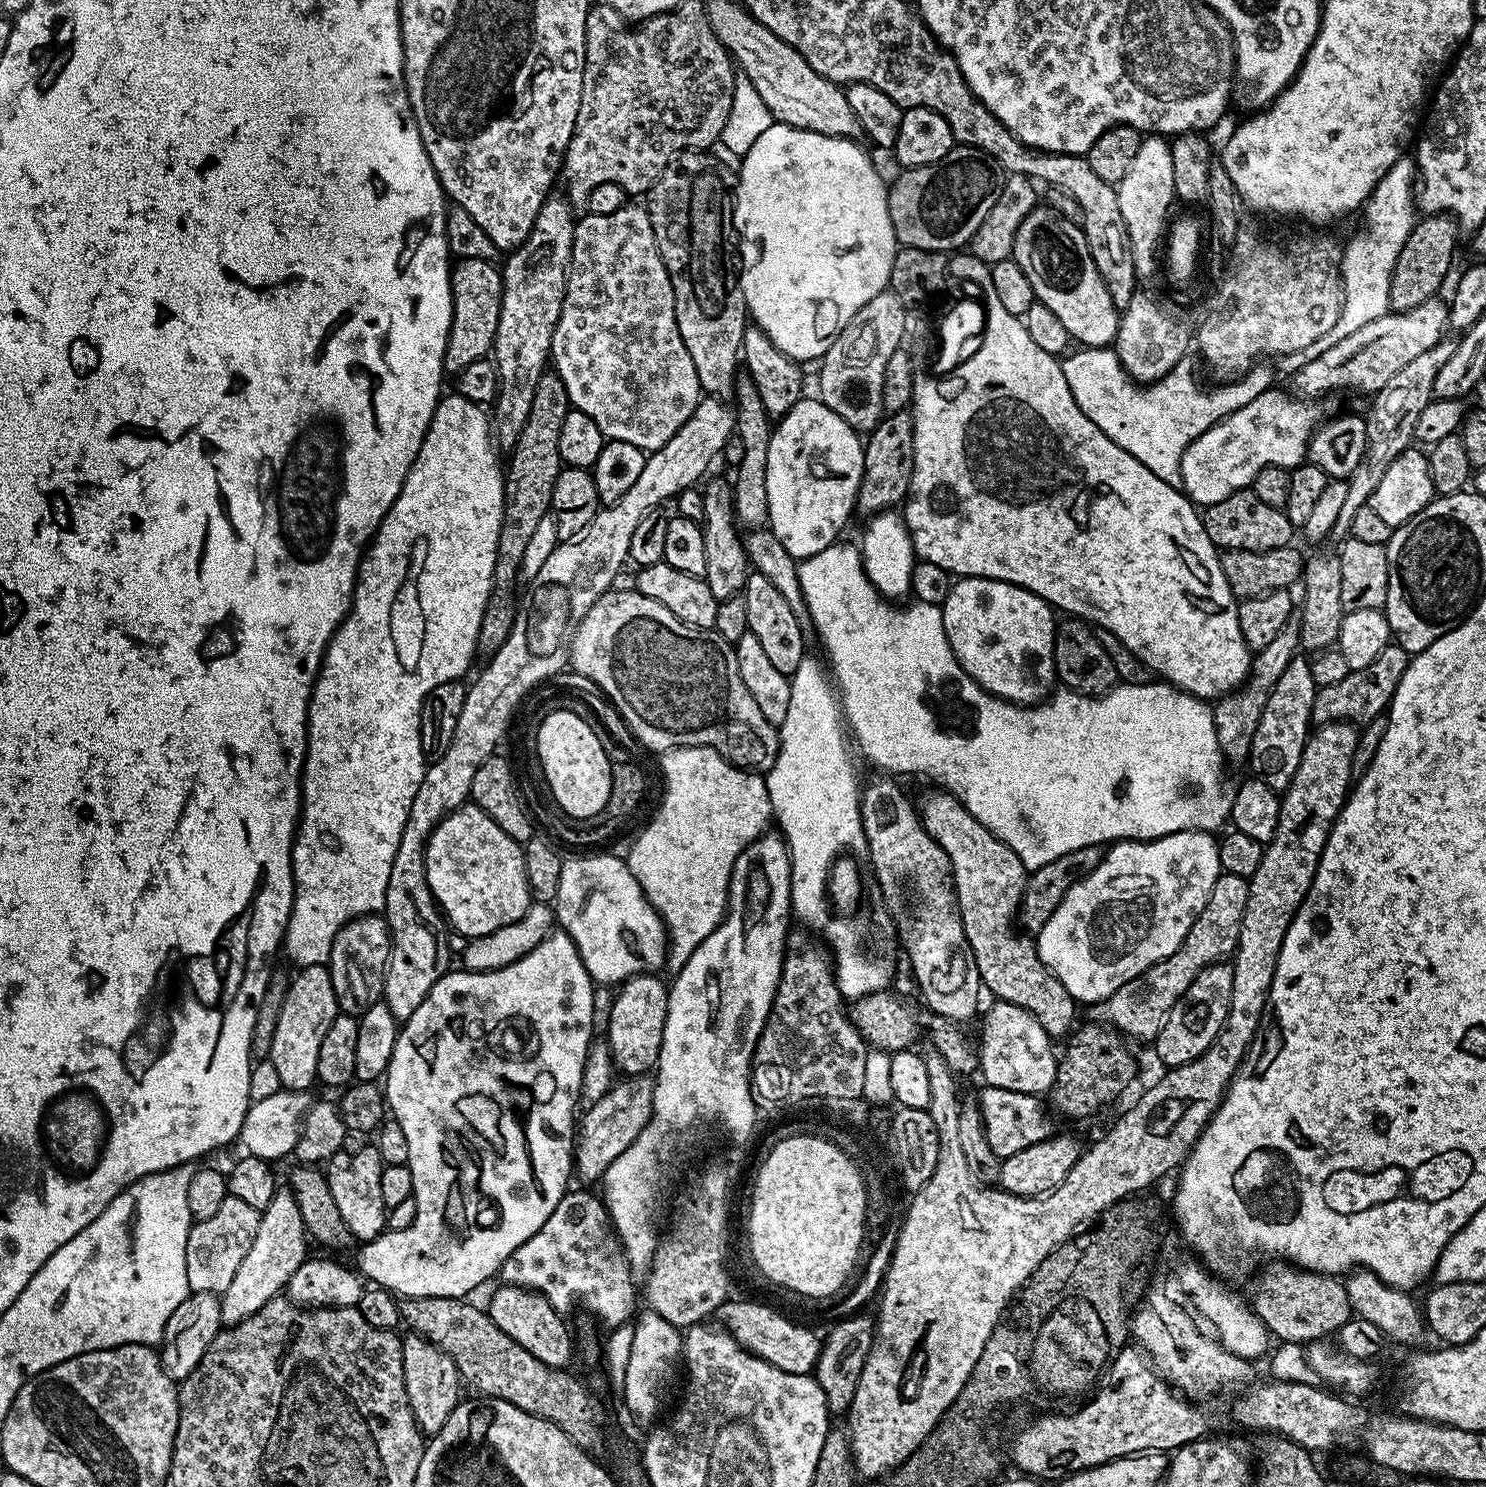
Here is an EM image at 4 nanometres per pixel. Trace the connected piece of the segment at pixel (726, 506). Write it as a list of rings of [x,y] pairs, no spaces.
[[[710,480],[702,488],[705,504],[702,527],[706,542],[706,574],[703,578],[710,586],[710,594],[714,594],[716,601],[721,602],[743,593],[750,575],[750,565],[741,535],[736,534],[738,521],[733,511],[733,485],[728,480]]]

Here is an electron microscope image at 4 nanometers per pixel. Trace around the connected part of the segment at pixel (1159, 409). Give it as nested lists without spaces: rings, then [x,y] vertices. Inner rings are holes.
[[[1080,346],[1075,350],[1069,351],[1058,364],[1064,375],[1064,384],[1070,386],[1072,401],[1082,410],[1082,414],[1086,414],[1086,418],[1090,418],[1090,422],[1094,422],[1094,426],[1098,426],[1098,430],[1102,430],[1102,434],[1106,434],[1106,438],[1122,446],[1126,454],[1134,454],[1134,458],[1138,458],[1138,462],[1142,462],[1146,470],[1150,470],[1150,474],[1158,474],[1158,478],[1162,478],[1162,482],[1167,484],[1180,484],[1182,454],[1203,432],[1213,428],[1219,420],[1225,420],[1230,414],[1242,410],[1242,406],[1250,406],[1250,402],[1254,402],[1258,394],[1267,392],[1274,384],[1272,368],[1268,365],[1271,363],[1257,362],[1243,378],[1221,383],[1224,385],[1214,389],[1212,393],[1203,392],[1196,381],[1195,366],[1191,364],[1191,359],[1185,358],[1176,363],[1174,370],[1170,370],[1160,380],[1141,386],[1126,374],[1122,362],[1111,347]]]

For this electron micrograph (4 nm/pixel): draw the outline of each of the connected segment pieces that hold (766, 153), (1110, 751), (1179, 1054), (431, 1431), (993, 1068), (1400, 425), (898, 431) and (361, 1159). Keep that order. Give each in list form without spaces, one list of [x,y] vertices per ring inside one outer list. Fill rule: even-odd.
[[[789,124],[772,125],[765,130],[750,146],[750,150],[739,161],[738,167],[738,187],[734,193],[734,212],[744,223],[744,228],[748,231],[748,236],[752,240],[760,239],[760,253],[756,256],[756,261],[748,269],[739,273],[739,284],[742,294],[745,295],[745,306],[748,307],[748,314],[753,325],[760,327],[762,331],[786,354],[791,360],[805,362],[804,360],[819,361],[834,346],[834,342],[842,334],[842,330],[874,298],[874,294],[885,291],[888,288],[890,278],[890,266],[894,262],[898,251],[898,241],[894,234],[894,226],[890,222],[888,213],[888,188],[886,180],[876,173],[876,168],[872,165],[872,160],[856,145],[855,139],[847,136],[827,136],[817,132],[803,132],[800,128],[795,128]]]
[[[837,542],[826,546],[826,550],[818,550],[818,554],[799,561],[798,582],[802,586],[802,594],[808,607],[808,620],[816,627],[816,632],[828,651],[828,660],[832,663],[832,672],[836,675],[837,686],[840,687],[840,700],[844,703],[844,716],[848,719],[857,742],[860,743],[861,754],[888,774],[925,772],[926,775],[933,776],[940,783],[937,785],[943,786],[960,799],[966,810],[970,810],[970,814],[974,814],[974,818],[982,822],[982,826],[989,828],[1003,844],[1014,850],[1014,854],[1018,854],[1025,869],[1046,866],[1046,862],[1054,862],[1054,858],[1062,858],[1062,854],[1070,854],[1070,850],[1082,850],[1082,846],[1104,846],[1109,842],[1122,840],[1147,842],[1189,829],[1216,830],[1223,820],[1225,823],[1229,819],[1230,800],[1227,795],[1224,797],[1223,784],[1226,757],[1221,751],[1213,713],[1209,705],[1197,696],[1191,696],[1189,692],[1180,688],[1173,688],[1167,682],[1120,682],[1115,688],[1110,689],[1107,696],[1083,696],[1071,690],[1056,690],[1049,695],[1046,702],[1031,706],[1012,704],[1008,700],[993,696],[976,684],[974,678],[970,678],[970,674],[966,674],[948,641],[941,605],[912,602],[909,608],[895,608],[892,605],[895,603],[889,602],[877,592],[864,572],[864,560],[855,543]],[[1189,780],[1191,785],[1187,789],[1186,784]],[[1198,788],[1202,788],[1202,798],[1193,794]]]
[[[1228,962],[1211,964],[1198,974],[1198,978],[1194,978],[1194,982],[1190,982],[1186,994],[1182,994],[1182,998],[1169,1010],[1168,1018],[1154,1041],[1156,1056],[1164,1063],[1165,1069],[1194,1062],[1194,1058],[1201,1056],[1212,1045],[1228,1020],[1233,990],[1232,965]]]
[[[405,1335],[403,1343],[403,1381],[406,1383],[406,1396],[416,1424],[426,1436],[433,1436],[442,1430],[453,1410],[459,1404],[462,1381],[454,1360],[430,1343],[425,1336]]]
[[[996,1000],[984,1016],[978,1040],[978,1072],[984,1075],[983,1083],[989,1088],[1014,1090],[1027,1096],[1047,1093],[1056,1077],[1057,1053],[1052,1053],[1053,1037],[1042,1030],[1038,1018],[1022,1006]]]
[[[1446,336],[1423,354],[1418,354],[1407,366],[1402,366],[1397,374],[1375,395],[1375,400],[1369,414],[1366,414],[1367,424],[1367,448],[1366,457],[1361,466],[1349,478],[1346,499],[1342,502],[1341,511],[1338,513],[1337,521],[1331,527],[1329,539],[1338,544],[1349,537],[1351,524],[1354,516],[1362,505],[1367,504],[1375,487],[1382,482],[1382,474],[1385,468],[1398,454],[1411,447],[1415,439],[1416,424],[1422,410],[1431,403],[1433,399],[1434,379],[1438,371],[1446,366],[1447,359],[1457,350],[1457,339]]]
[[[911,411],[889,412],[863,441],[864,474],[856,496],[857,513],[870,518],[903,503],[914,474],[914,422]]]
[[[375,1147],[360,1148],[357,1152],[341,1150],[333,1154],[330,1163],[326,1168],[330,1194],[334,1194],[334,1202],[338,1206],[338,1211],[342,1214],[342,1222],[352,1231],[353,1237],[357,1241],[367,1242],[375,1240],[386,1228],[386,1209],[382,1202],[382,1170],[384,1164],[380,1155],[376,1153]]]

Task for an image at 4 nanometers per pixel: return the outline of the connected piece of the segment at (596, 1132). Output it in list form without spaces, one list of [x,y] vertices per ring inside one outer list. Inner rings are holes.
[[[651,1075],[630,1076],[613,1083],[602,1098],[591,1101],[587,1105],[588,1109],[583,1109],[582,1115],[578,1120],[578,1131],[574,1136],[574,1172],[577,1177],[581,1176],[584,1180],[599,1181],[605,1170],[618,1158],[625,1150],[640,1137],[641,1132],[645,1131],[652,1123],[652,1086],[654,1083]]]

